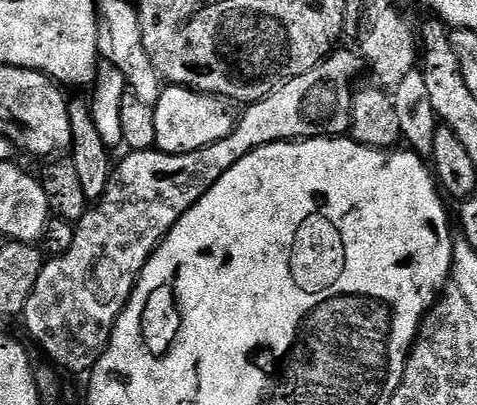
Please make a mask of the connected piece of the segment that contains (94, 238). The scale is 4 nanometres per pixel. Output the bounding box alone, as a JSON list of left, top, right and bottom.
[21,50,360,373]

